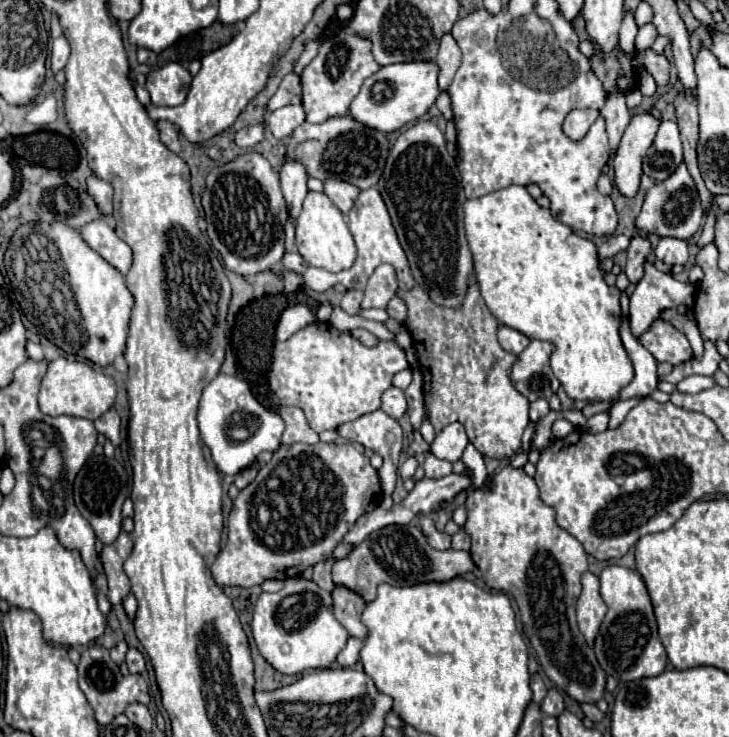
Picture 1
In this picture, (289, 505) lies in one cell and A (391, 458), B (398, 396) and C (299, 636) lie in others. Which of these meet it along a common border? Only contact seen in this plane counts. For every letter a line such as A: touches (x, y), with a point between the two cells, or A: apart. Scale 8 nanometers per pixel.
A: touches (380, 486)
B: apart
C: touches (292, 577)

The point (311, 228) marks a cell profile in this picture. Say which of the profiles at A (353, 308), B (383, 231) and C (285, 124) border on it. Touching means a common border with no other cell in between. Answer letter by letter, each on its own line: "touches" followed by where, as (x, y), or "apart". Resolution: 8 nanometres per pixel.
A: apart
B: touches (355, 256)
C: apart

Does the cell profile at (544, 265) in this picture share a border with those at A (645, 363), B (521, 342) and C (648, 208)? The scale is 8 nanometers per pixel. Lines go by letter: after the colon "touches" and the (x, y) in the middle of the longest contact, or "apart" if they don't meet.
A: touches (628, 356)
B: touches (516, 330)
C: apart

